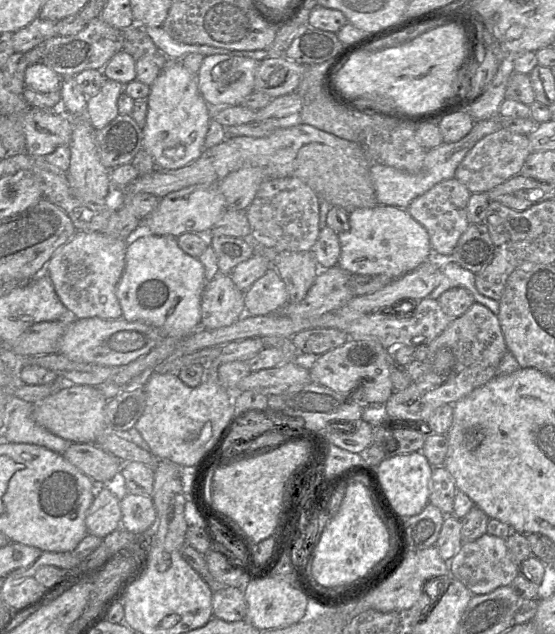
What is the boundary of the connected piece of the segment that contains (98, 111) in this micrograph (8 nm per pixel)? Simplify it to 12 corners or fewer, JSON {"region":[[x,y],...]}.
{"region":[[106,79],[88,98],[86,118],[96,130],[119,114],[124,84]]}

